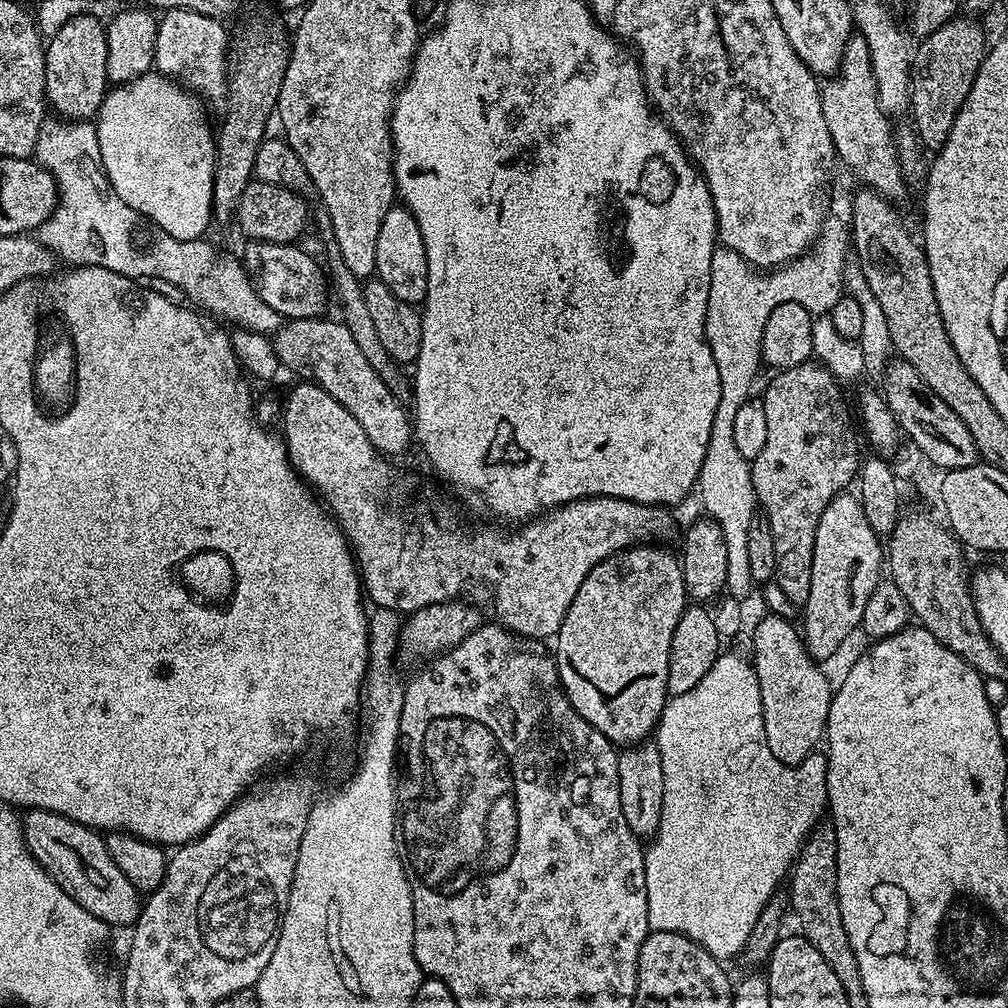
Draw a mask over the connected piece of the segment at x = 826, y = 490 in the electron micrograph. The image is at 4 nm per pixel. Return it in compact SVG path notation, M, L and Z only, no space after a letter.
M809 362L807 364L799 364L793 368L786 368L775 373L776 376L768 384L768 389L762 393L764 401L764 409L766 410L766 446L762 446L762 451L758 453L758 458L754 458L750 463L752 465L752 485L754 486L754 494L759 511L770 526L770 534L774 540L774 562L776 563L776 574L774 583L782 586L782 594L786 594L786 598L790 598L793 604L803 605L804 600L810 594L810 566L814 562L814 534L818 530L818 522L822 518L822 510L826 510L826 506L837 494L843 493L848 483L857 479L860 465L862 463L862 455L860 456L860 448L856 445L856 432L852 429L852 416L848 413L848 404L844 401L844 396L840 393L841 385L837 379L825 368L820 362Z

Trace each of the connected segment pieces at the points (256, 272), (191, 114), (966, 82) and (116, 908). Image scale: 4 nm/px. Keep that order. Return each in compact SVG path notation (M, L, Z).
M262 243L246 244L242 263L255 286L256 293L281 319L309 320L321 317L326 306L328 284L323 267L317 259L307 256L296 244Z
M153 70L146 73L145 76L139 76L125 84L115 85L115 87L104 95L104 101L94 120L104 173L108 175L108 180L114 186L118 198L122 198L122 202L126 202L126 206L133 208L136 211L137 217L144 218L144 216L149 216L149 218L160 227L159 231L163 233L163 235L174 238L175 240L201 239L201 237L205 235L204 231L208 228L208 222L212 222L214 218L212 179L214 178L214 166L216 165L216 142L213 129L211 132L211 130L204 125L208 120L208 116L204 113L203 106L205 107L201 97L197 95L197 93L181 86L177 81L173 80L171 76L161 76L159 72Z
M956 16L921 39L912 56L910 117L917 141L937 152L949 137L958 110L968 100L970 86L987 55L988 41L977 19Z
M33 808L25 811L22 816L24 826L24 841L30 854L46 869L90 914L94 914L105 926L112 924L135 925L142 907L141 893L114 866L114 858L110 858L110 850L104 845L105 837L97 829L88 828L85 824L74 822L57 812Z

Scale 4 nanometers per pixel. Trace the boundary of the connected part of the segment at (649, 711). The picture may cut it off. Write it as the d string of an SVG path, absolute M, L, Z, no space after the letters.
M637 546L625 548L622 552L615 552L610 558L606 558L578 586L578 594L574 594L574 602L570 602L570 610L566 610L562 626L556 631L554 643L554 663L559 687L563 696L571 703L572 708L584 719L587 724L594 726L594 730L601 732L605 738L617 746L631 746L647 741L656 731L656 724L660 720L660 715L664 709L668 695L668 667L670 666L670 646L672 645L672 635L674 626L678 626L678 618L682 618L686 607L686 593L684 591L684 579L680 569L680 561L675 551L667 552L664 546Z

